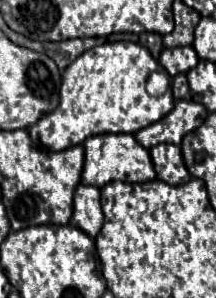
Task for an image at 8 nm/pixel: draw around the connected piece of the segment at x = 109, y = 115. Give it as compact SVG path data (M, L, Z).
M104 43L84 51L72 65L66 67L60 87L58 107L34 123L28 133L34 145L64 151L84 143L84 139L100 133L136 133L172 111L174 99L168 89L160 97L146 93L146 81L152 71L158 71L158 61L138 43Z

